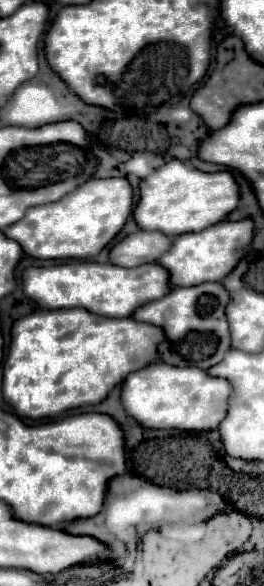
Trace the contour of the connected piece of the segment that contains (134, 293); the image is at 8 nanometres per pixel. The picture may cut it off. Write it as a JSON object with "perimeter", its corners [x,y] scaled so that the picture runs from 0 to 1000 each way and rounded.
{"perimeter":[[[265,447],[197,457],[106,457],[83,474],[83,495],[152,526],[326,526],[356,536],[409,543],[500,539],[515,522],[576,515],[576,509],[621,509],[652,485],[636,481],[636,461],[598,447],[470,457],[371,447]]]}

